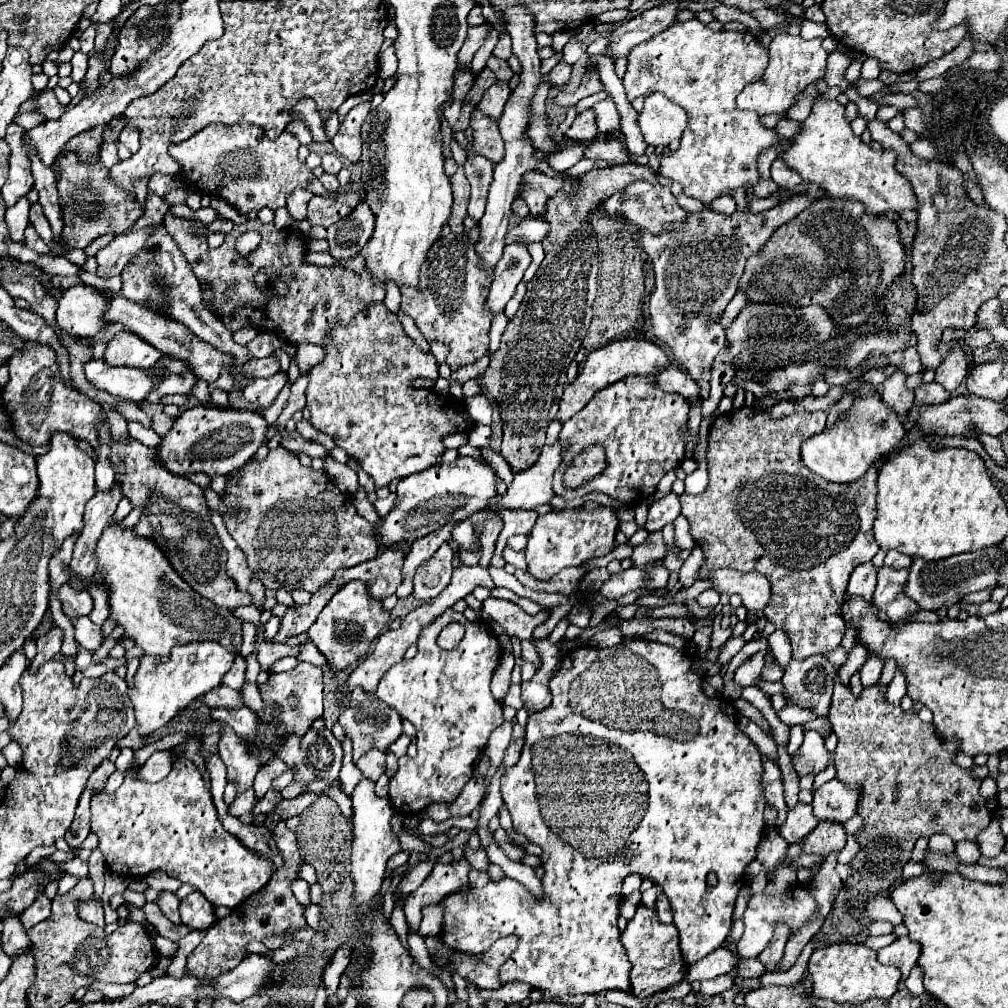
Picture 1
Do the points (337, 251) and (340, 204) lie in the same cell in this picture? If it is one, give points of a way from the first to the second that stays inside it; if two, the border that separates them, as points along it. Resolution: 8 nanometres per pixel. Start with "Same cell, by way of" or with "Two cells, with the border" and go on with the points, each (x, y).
Two cells, with the border (327, 229), (332, 224), (335, 224), (336, 222), (342, 220), (342, 218), (347, 218), (356, 209), (356, 206), (359, 206), (360, 203)

